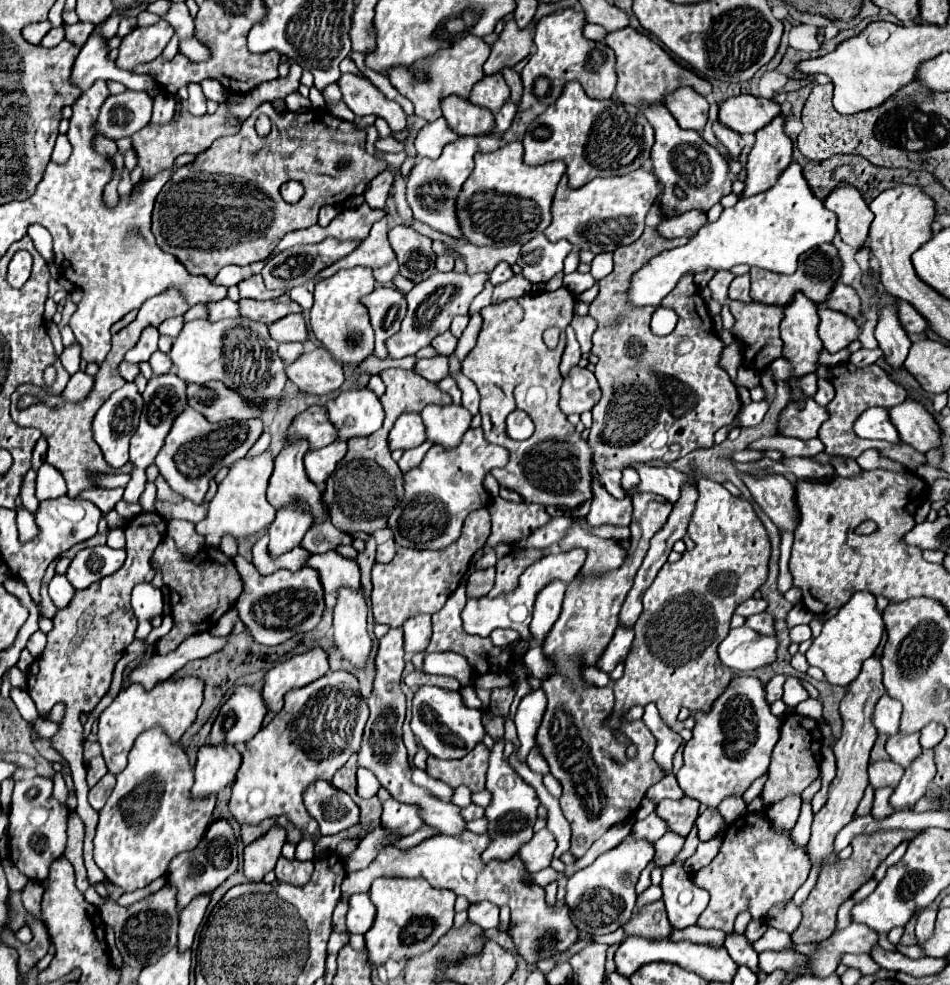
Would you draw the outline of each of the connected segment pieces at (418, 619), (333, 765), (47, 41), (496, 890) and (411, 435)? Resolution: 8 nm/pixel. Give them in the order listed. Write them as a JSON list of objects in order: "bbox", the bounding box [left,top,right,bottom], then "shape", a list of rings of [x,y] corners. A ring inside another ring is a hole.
[{"bbox":[403,614,431,654],"shape":[[[429,614],[413,616],[411,620],[403,624],[403,634],[405,634],[407,654],[425,652],[429,646],[429,638],[431,638],[431,616]]]},{"bbox":[229,672,369,838],"shape":[[[329,672],[323,678],[315,680],[313,684],[307,684],[287,694],[283,710],[265,728],[261,728],[253,740],[245,744],[245,750],[241,754],[243,762],[231,786],[229,810],[233,818],[239,824],[259,824],[265,818],[287,816],[289,822],[301,830],[303,838],[315,838],[319,830],[317,828],[311,830],[315,826],[315,820],[305,810],[303,794],[317,780],[330,781],[333,774],[349,760],[349,756],[359,750],[367,716],[369,716],[367,704],[359,692],[359,682],[351,672]],[[253,788],[261,788],[265,792],[265,800],[259,806],[249,804],[249,792]]]},{"bbox":[41,26,65,48],"shape":[[[59,26],[59,28],[51,28],[49,34],[41,40],[41,46],[53,48],[53,46],[57,46],[61,40],[65,40],[65,30],[63,30],[61,26]]]},{"bbox":[341,832,579,966],"shape":[[[463,832],[459,836],[437,834],[421,844],[399,850],[399,848],[385,848],[367,868],[349,872],[341,884],[343,898],[351,898],[357,892],[369,892],[373,880],[377,878],[425,878],[433,888],[449,888],[459,896],[465,896],[471,904],[473,902],[493,902],[497,906],[507,904],[511,908],[511,938],[517,952],[523,960],[533,966],[539,960],[555,958],[557,952],[571,948],[577,938],[579,930],[569,918],[569,906],[547,904],[545,890],[531,880],[531,872],[525,868],[519,854],[509,860],[489,860],[483,862],[483,836],[473,832]]]},{"bbox":[389,414,425,450],"shape":[[[401,414],[389,432],[391,450],[409,450],[425,442],[425,428],[419,414]]]}]

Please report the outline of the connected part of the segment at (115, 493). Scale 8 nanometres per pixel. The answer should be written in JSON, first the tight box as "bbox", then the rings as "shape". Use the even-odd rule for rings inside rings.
{"bbox":[79,488,123,514],"shape":[[[91,488],[91,490],[83,490],[79,496],[91,500],[97,508],[101,508],[103,514],[107,514],[121,500],[123,488],[113,488],[113,490],[109,490],[109,488]]]}

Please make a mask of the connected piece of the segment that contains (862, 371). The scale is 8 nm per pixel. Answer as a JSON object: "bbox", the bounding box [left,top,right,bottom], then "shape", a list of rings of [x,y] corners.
{"bbox":[815,364,927,471],"shape":[[[819,364],[815,374],[817,374],[817,378],[825,378],[825,380],[829,380],[835,386],[835,398],[827,404],[829,418],[823,422],[823,426],[819,430],[819,440],[825,444],[825,452],[827,454],[843,454],[843,458],[857,458],[861,452],[872,448],[878,450],[885,457],[901,462],[911,471],[914,471],[919,465],[927,464],[923,453],[917,452],[905,443],[891,444],[886,441],[861,439],[857,438],[855,432],[851,430],[855,418],[863,410],[867,410],[871,406],[891,408],[891,406],[901,404],[907,398],[905,388],[895,384],[883,368],[879,368],[877,364],[863,366],[863,368],[855,368],[853,364],[839,364],[839,366]]]}

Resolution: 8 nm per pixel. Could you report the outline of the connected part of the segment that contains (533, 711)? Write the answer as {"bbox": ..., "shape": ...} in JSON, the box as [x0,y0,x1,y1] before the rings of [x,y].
{"bbox":[515,690,547,764],"shape":[[[531,690],[519,702],[519,708],[515,714],[515,726],[517,726],[517,738],[519,738],[517,758],[523,764],[527,762],[527,754],[535,746],[535,730],[539,728],[545,706],[547,706],[547,698],[543,690]]]}

